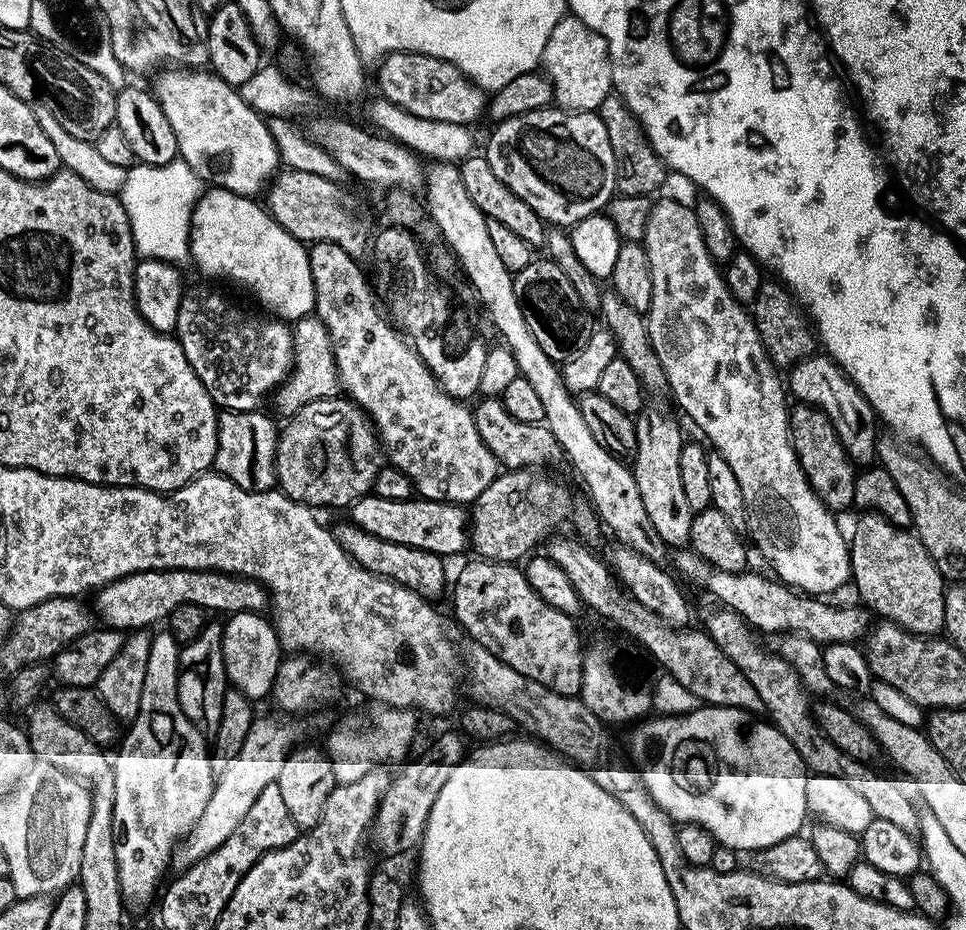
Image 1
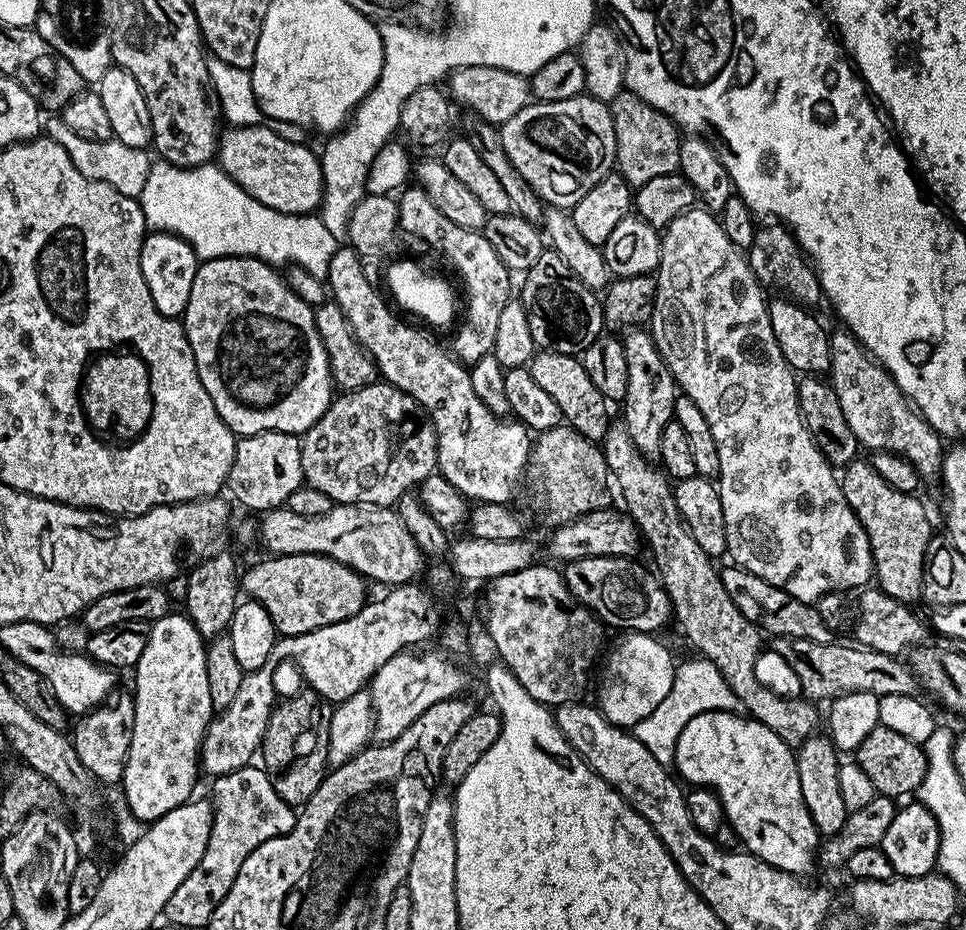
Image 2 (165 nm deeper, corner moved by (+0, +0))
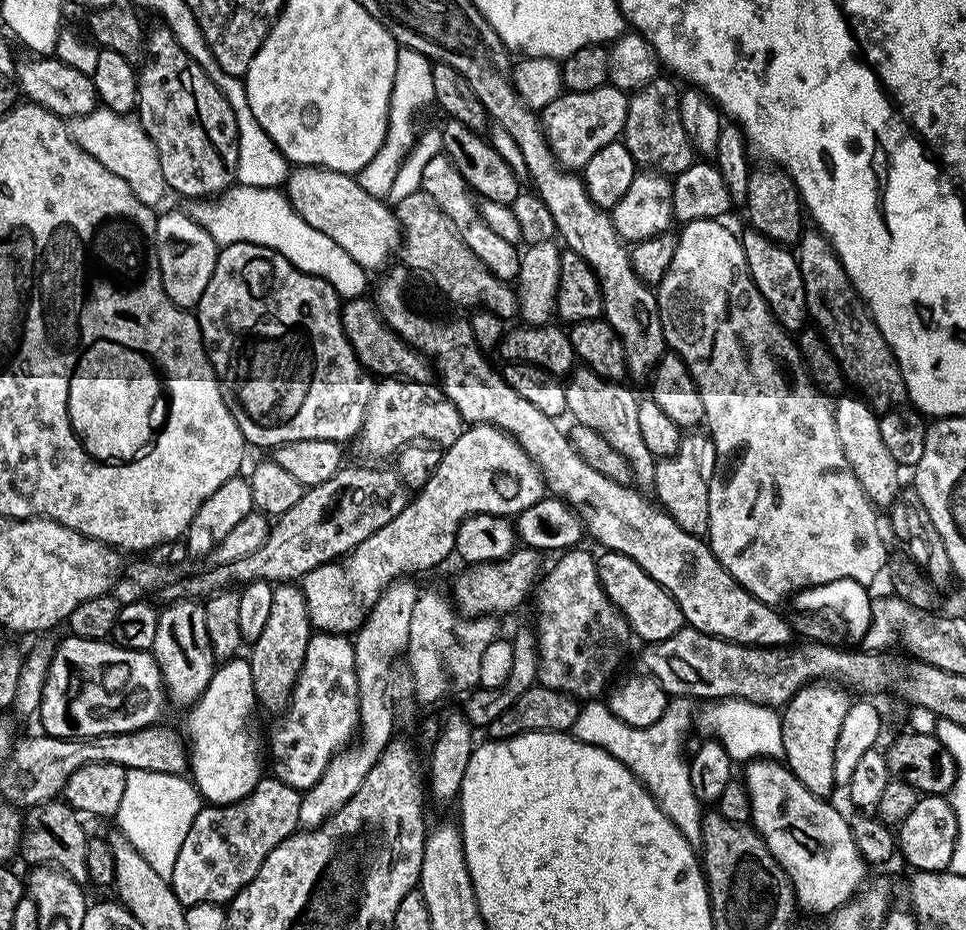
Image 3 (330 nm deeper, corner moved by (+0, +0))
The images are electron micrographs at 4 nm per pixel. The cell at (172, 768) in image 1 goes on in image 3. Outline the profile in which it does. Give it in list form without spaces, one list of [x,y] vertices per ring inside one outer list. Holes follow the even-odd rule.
[[[177,600],[167,607],[160,612],[158,634],[154,634],[154,646],[150,651],[160,667],[167,699],[191,706],[208,689],[214,671],[210,634],[206,634],[206,614],[203,603],[195,600]]]

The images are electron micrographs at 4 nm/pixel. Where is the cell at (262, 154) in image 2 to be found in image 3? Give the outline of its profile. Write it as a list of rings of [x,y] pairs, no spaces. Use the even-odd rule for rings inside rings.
[[[293,167],[286,183],[286,199],[306,223],[322,230],[326,238],[334,238],[366,270],[383,269],[388,255],[401,247],[402,233],[395,211],[381,197],[368,194],[355,175],[329,168]]]

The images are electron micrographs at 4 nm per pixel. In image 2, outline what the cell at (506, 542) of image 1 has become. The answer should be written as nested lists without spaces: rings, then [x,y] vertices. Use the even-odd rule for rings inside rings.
[[[567,422],[554,426],[554,430],[546,430],[535,437],[532,445],[532,454],[528,458],[526,469],[526,484],[532,487],[532,496],[542,511],[556,512],[557,525],[576,520],[579,516],[585,516],[588,512],[599,512],[605,507],[604,499],[608,496],[608,484],[610,488],[610,473],[608,463],[604,457],[604,449],[597,441],[578,434]]]

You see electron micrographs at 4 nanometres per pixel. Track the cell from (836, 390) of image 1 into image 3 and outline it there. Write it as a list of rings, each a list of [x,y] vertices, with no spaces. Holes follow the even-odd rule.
[[[751,230],[745,232],[746,234],[740,236],[740,244],[746,254],[746,267],[750,278],[768,304],[772,317],[783,326],[784,331],[789,334],[799,333],[810,320],[799,260],[796,259],[791,247],[766,238],[766,234]]]

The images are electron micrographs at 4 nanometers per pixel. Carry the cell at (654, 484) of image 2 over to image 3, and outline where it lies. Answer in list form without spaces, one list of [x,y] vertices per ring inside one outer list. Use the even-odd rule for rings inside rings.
[[[580,366],[567,377],[564,389],[568,403],[567,415],[582,426],[590,426],[590,430],[598,430],[626,462],[630,462],[630,470],[635,487],[648,494],[654,489],[654,470],[656,469],[657,456],[650,454],[646,441],[642,439],[642,426],[638,422],[638,406],[640,400],[630,389],[627,383],[607,380],[594,370]]]

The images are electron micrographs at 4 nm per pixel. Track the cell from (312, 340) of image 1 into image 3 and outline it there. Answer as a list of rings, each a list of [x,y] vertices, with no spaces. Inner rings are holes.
[[[367,295],[356,296],[352,300],[344,300],[340,317],[342,330],[358,358],[358,362],[367,372],[376,378],[403,378],[419,384],[428,384],[429,357],[423,356],[416,348],[411,348],[405,340],[382,318],[376,309],[375,299]]]

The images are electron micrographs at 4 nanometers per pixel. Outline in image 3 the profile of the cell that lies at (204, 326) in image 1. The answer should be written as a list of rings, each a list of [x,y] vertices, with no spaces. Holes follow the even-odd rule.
[[[246,242],[225,244],[217,251],[214,274],[210,274],[210,286],[206,286],[206,294],[202,294],[199,304],[194,309],[194,315],[200,324],[204,348],[208,351],[208,360],[212,363],[212,369],[220,383],[226,406],[230,410],[230,414],[234,414],[234,422],[238,422],[238,430],[242,430],[245,441],[249,445],[257,444],[260,448],[272,450],[279,445],[299,440],[335,440],[340,442],[343,441],[344,436],[344,420],[359,422],[364,419],[366,406],[372,397],[374,377],[358,362],[358,358],[342,330],[341,307],[342,297],[338,295],[330,282],[326,282],[320,276],[312,276],[308,272],[298,270],[281,252]]]

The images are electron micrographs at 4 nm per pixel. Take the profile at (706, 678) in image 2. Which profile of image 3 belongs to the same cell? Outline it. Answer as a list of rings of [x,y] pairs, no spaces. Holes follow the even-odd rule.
[[[677,696],[669,699],[658,722],[645,728],[635,728],[614,715],[607,703],[588,702],[581,707],[578,722],[574,722],[571,735],[618,758],[618,762],[629,768],[640,783],[652,793],[662,814],[666,814],[666,818],[670,818],[670,822],[678,826],[682,838],[686,838],[686,842],[690,842],[692,848],[699,849],[702,845],[702,826],[706,812],[698,794],[694,794],[694,786],[690,786],[686,752],[684,756],[684,739],[688,736],[688,727],[694,724],[692,707],[694,704],[689,697]]]

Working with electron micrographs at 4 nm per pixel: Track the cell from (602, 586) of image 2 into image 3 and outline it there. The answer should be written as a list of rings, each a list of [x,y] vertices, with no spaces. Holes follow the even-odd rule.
[[[604,550],[596,556],[596,569],[602,582],[602,590],[626,618],[628,627],[637,637],[641,636],[644,642],[665,640],[685,627],[684,615],[678,602],[674,602],[671,594],[662,586],[658,586],[658,582],[654,582],[654,578],[650,578],[650,574],[646,574],[646,570],[638,566],[638,562],[634,562],[634,558]]]

